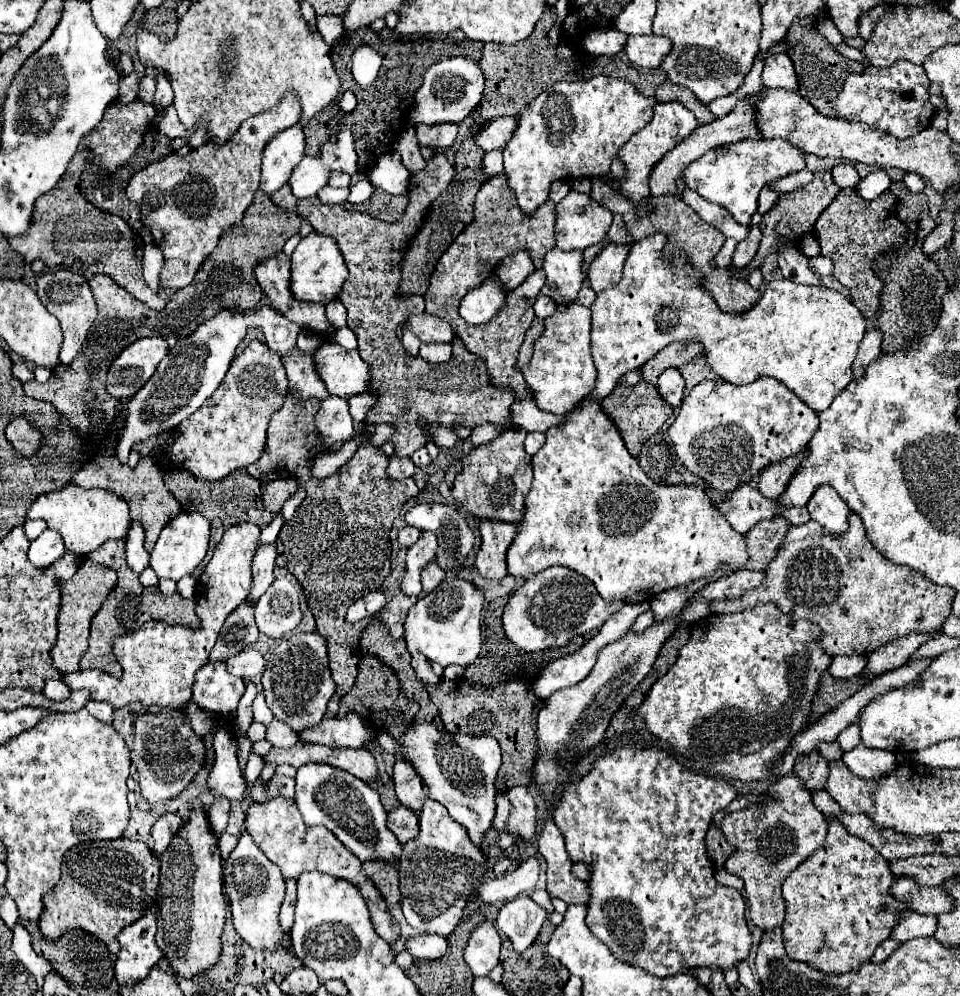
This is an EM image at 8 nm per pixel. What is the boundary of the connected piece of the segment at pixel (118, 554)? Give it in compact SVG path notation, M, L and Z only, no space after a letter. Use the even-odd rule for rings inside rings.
M107 540L107 544L103 544L103 548L97 548L95 552L89 552L91 560L97 560L97 564L109 566L119 574L117 586L113 588L113 592L109 594L109 598L105 600L103 608L99 614L95 614L93 624L91 624L91 636L89 636L89 650L81 660L81 670L89 670L89 668L99 668L115 678L121 678L121 664L117 660L117 656L113 654L113 644L119 636L125 636L129 632L133 632L135 628L139 628L141 624L149 622L149 620L159 620L165 624L179 624L179 626L187 626L187 628L199 628L201 620L195 612L195 600L193 598L183 598L179 592L175 592L175 596L163 596L157 588L145 588L139 582L139 574L135 574L125 560L125 540Z

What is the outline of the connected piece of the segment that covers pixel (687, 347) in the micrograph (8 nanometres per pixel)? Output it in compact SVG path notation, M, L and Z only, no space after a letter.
M671 344L639 368L643 382L655 384L657 376L667 368L681 368L703 352L701 344Z

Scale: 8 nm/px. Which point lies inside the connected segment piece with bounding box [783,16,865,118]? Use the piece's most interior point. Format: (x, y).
(821, 69)

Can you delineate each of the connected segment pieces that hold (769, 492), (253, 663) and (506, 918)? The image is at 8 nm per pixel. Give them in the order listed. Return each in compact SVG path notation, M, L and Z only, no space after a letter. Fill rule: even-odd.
M801 452L799 456L793 458L785 458L777 464L771 464L767 468L761 470L759 474L759 486L757 490L765 496L765 498L779 498L787 486L787 480L791 478L791 472L795 470L795 464L799 464L799 460L805 456L805 452Z
M243 650L237 656L233 656L231 660L227 660L225 664L231 674L243 678L245 682L257 678L265 668L265 660L263 660L261 652L257 652L257 650Z
M525 894L505 902L497 912L495 924L513 942L513 948L523 952L535 942L545 918L547 912Z

